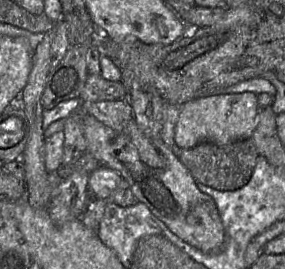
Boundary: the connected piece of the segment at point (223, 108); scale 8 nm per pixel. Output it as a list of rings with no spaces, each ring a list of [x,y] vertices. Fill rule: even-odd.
[[[254,92],[220,93],[196,98],[180,106],[175,143],[180,149],[188,149],[202,142],[224,146],[249,139],[256,128],[258,113],[258,96]]]

